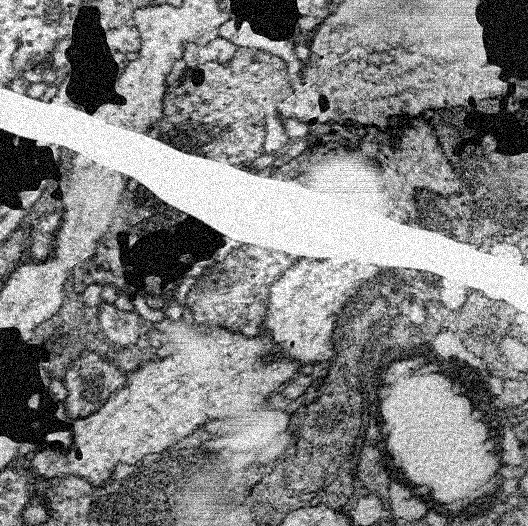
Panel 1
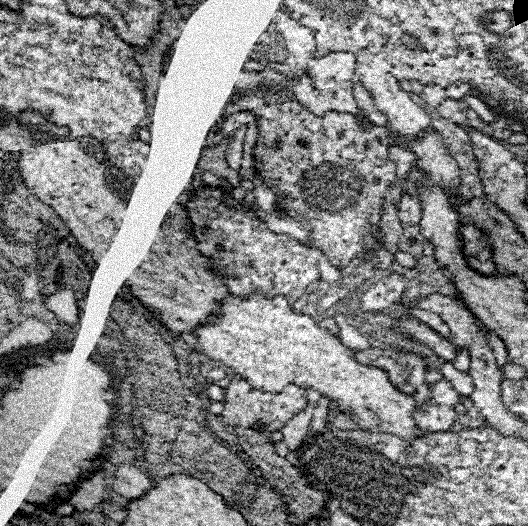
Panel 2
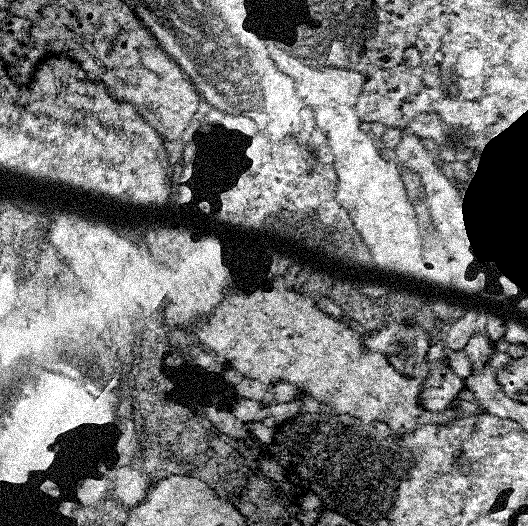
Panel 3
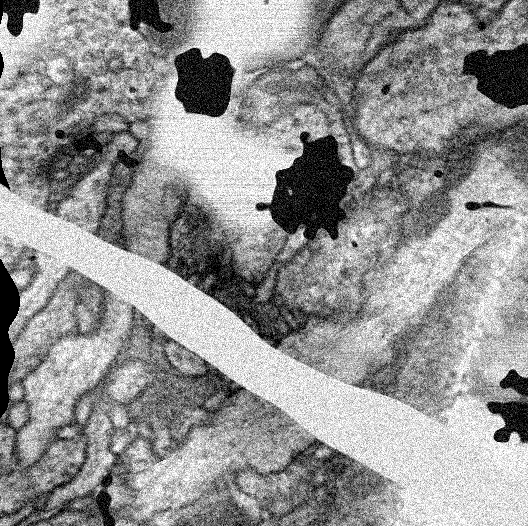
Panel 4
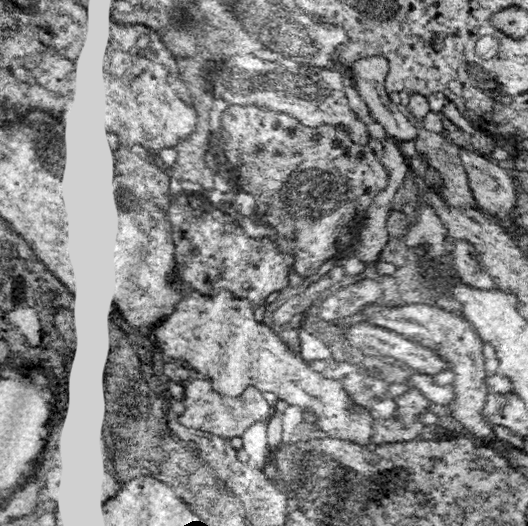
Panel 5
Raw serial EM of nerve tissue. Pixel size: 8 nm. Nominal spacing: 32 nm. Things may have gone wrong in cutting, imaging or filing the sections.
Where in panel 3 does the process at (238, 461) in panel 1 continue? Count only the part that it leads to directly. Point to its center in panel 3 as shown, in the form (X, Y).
(265, 435)

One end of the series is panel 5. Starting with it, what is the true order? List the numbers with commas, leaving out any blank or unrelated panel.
5, 2, 4, 3, 1

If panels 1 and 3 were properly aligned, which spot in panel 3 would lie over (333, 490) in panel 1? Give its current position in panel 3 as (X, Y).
(164, 463)

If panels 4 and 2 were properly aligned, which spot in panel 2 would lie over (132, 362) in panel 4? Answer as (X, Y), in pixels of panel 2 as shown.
(441, 300)

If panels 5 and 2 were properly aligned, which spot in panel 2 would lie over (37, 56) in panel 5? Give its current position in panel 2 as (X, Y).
(21, 51)

